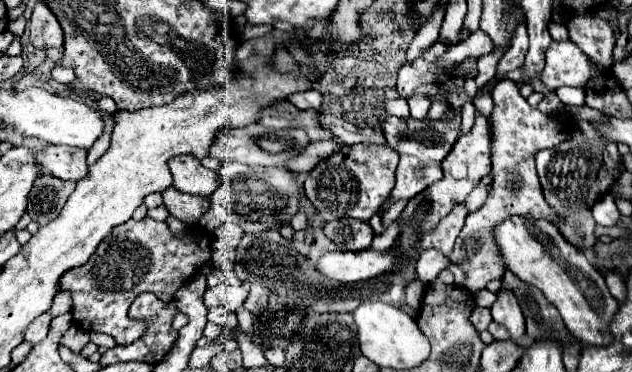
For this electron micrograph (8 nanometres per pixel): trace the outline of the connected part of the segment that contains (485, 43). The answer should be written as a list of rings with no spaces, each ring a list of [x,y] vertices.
[[[472,32],[468,40],[456,44],[450,52],[444,54],[444,64],[460,64],[464,58],[468,56],[474,56],[474,58],[480,58],[482,54],[488,54],[494,50],[494,42],[490,36],[486,36],[486,32]]]

